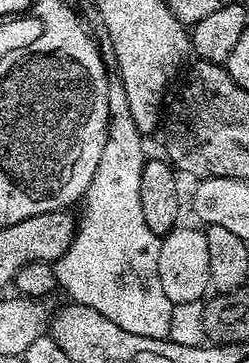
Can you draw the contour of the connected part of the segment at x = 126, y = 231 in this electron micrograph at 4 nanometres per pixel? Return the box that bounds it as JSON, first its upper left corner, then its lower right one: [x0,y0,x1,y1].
[54,69,173,339]

